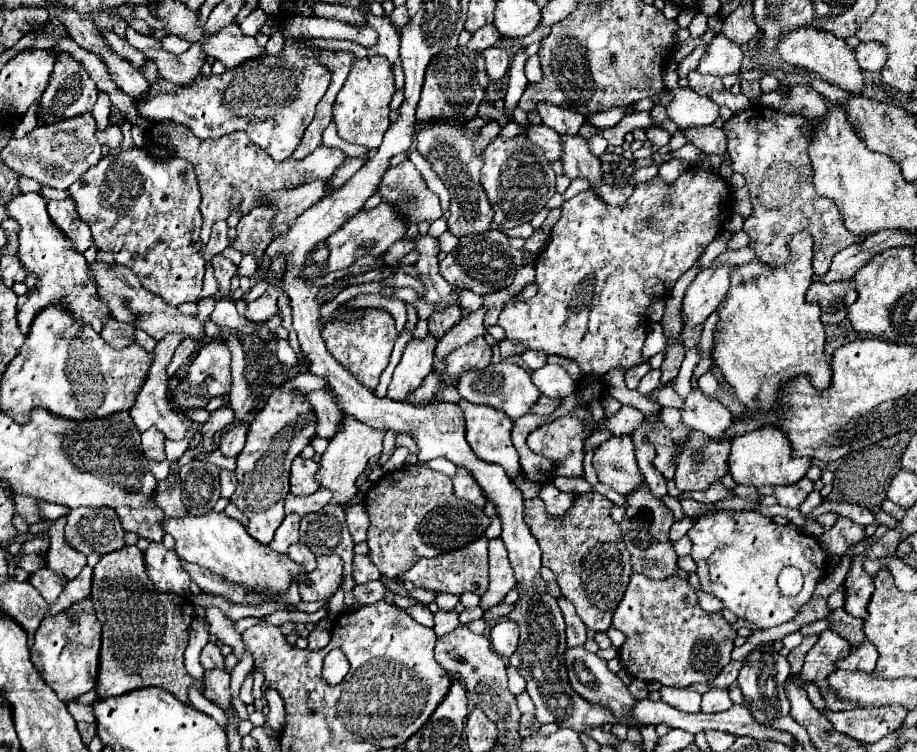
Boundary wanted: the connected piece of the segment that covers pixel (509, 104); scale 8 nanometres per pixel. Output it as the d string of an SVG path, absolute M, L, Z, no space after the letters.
M521 49L521 51L517 51L517 55L513 57L513 63L509 67L509 87L505 93L505 107L509 113L515 109L519 97L523 95L523 89L527 87L527 77L523 71L525 61L527 61L527 55L525 55L525 49Z

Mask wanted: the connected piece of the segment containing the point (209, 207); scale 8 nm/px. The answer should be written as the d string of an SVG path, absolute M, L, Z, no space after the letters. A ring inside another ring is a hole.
M157 123L147 131L149 141L165 147L169 155L173 157L185 157L187 161L193 163L199 189L203 195L201 201L201 215L203 215L203 227L201 227L201 241L203 245L209 241L209 231L211 225L219 219L227 219L231 213L231 193L241 191L243 201L241 201L241 211L249 213L255 205L259 207L259 201L255 201L255 193L269 193L269 191L279 191L279 189L293 189L301 183L309 183L311 179L329 179L335 169L345 161L345 153L341 149L331 149L325 145L319 145L309 157L301 161L271 161L263 149L255 147L247 133L235 131L229 135L223 135L219 139L199 139L187 129L185 125L175 125L175 123Z

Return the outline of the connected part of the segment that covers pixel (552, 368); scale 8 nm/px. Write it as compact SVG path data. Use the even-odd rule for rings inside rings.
M545 365L537 371L533 371L531 381L535 383L535 387L549 399L561 401L567 395L571 395L575 391L575 381L569 377L569 373L561 367L561 365Z

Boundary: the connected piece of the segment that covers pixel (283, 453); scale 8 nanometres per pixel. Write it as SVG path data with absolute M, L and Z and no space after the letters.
M277 387L251 421L245 449L237 457L235 475L239 479L239 487L231 495L231 503L247 515L247 533L261 545L271 543L277 527L285 519L283 501L289 493L291 463L309 445L313 435L315 413L311 405L301 395L297 395L297 389L283 391Z

